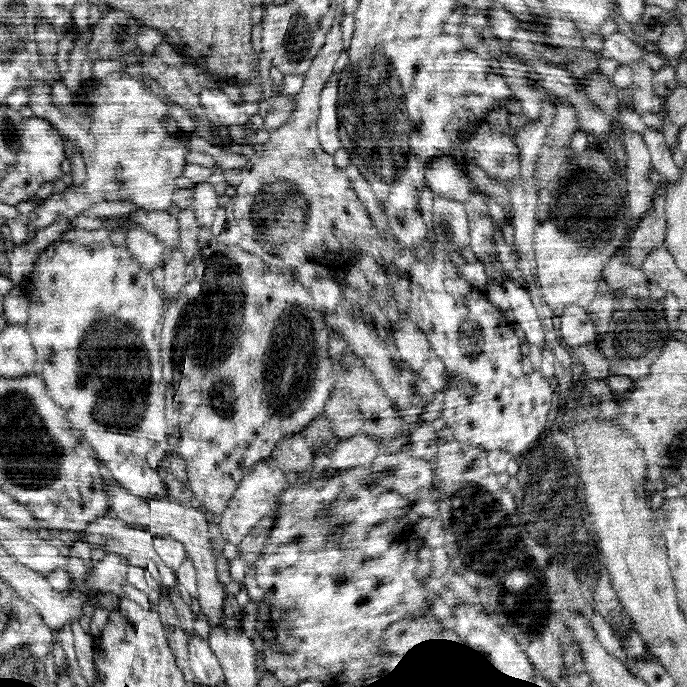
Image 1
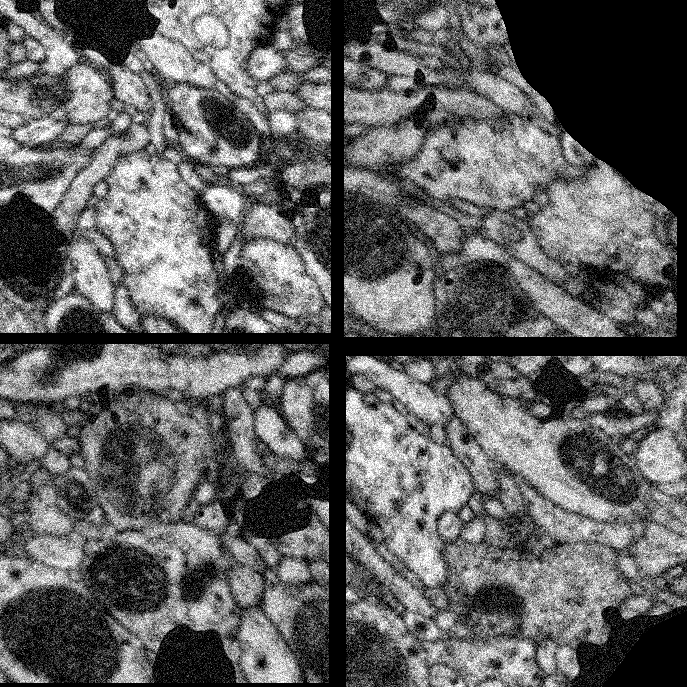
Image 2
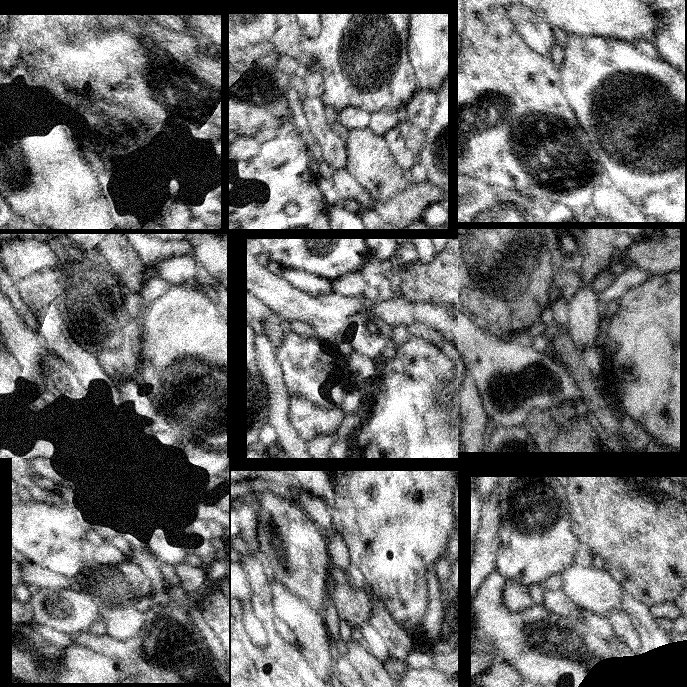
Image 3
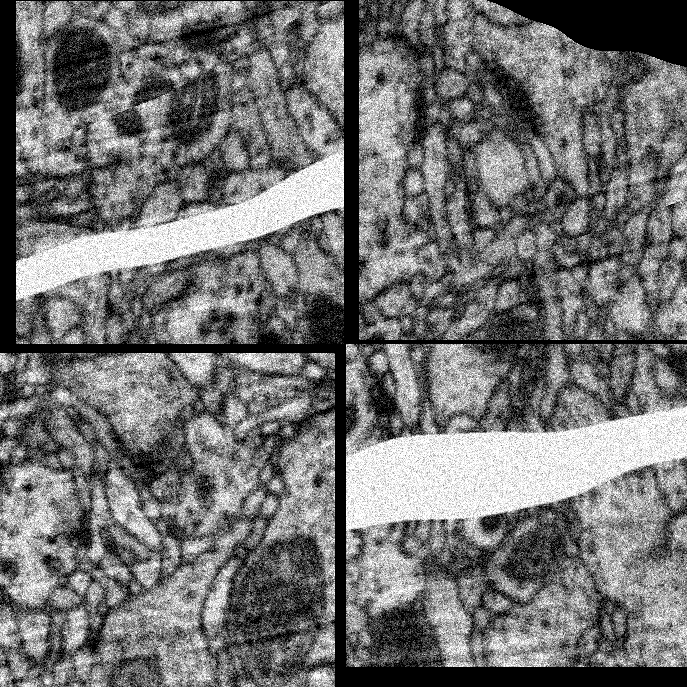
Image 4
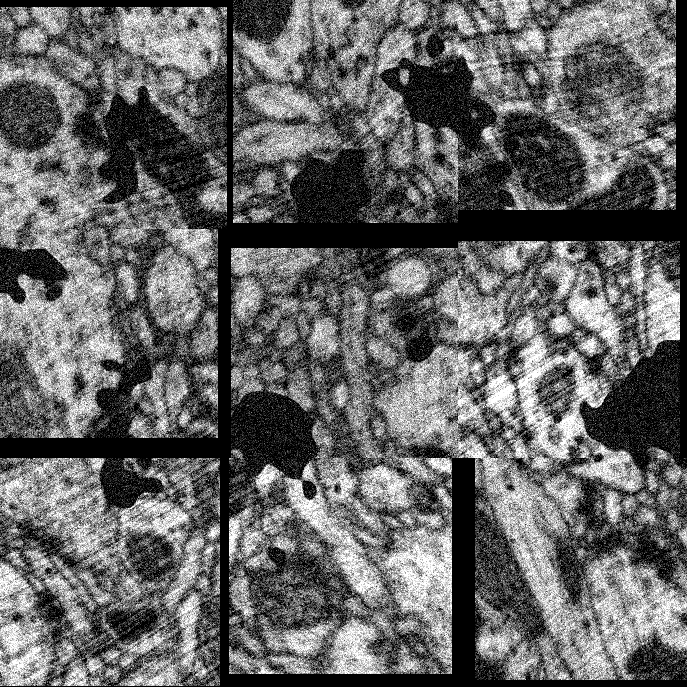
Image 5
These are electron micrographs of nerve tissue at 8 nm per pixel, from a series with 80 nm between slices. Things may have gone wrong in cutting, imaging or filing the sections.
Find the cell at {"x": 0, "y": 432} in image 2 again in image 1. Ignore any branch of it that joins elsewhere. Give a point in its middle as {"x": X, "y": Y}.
{"x": 206, "y": 202}

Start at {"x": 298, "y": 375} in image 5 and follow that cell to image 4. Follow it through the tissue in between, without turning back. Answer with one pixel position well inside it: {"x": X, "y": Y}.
{"x": 603, "y": 283}

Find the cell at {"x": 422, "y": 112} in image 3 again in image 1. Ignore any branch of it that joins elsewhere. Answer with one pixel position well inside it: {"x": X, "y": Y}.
{"x": 291, "y": 454}

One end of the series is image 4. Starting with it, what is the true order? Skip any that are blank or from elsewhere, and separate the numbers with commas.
4, 1, 5, 3, 2

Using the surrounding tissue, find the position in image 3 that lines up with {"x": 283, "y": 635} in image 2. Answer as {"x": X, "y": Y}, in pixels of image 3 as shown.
{"x": 413, "y": 65}

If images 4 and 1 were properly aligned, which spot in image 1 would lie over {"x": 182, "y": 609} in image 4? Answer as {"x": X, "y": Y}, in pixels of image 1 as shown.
{"x": 301, "y": 144}

